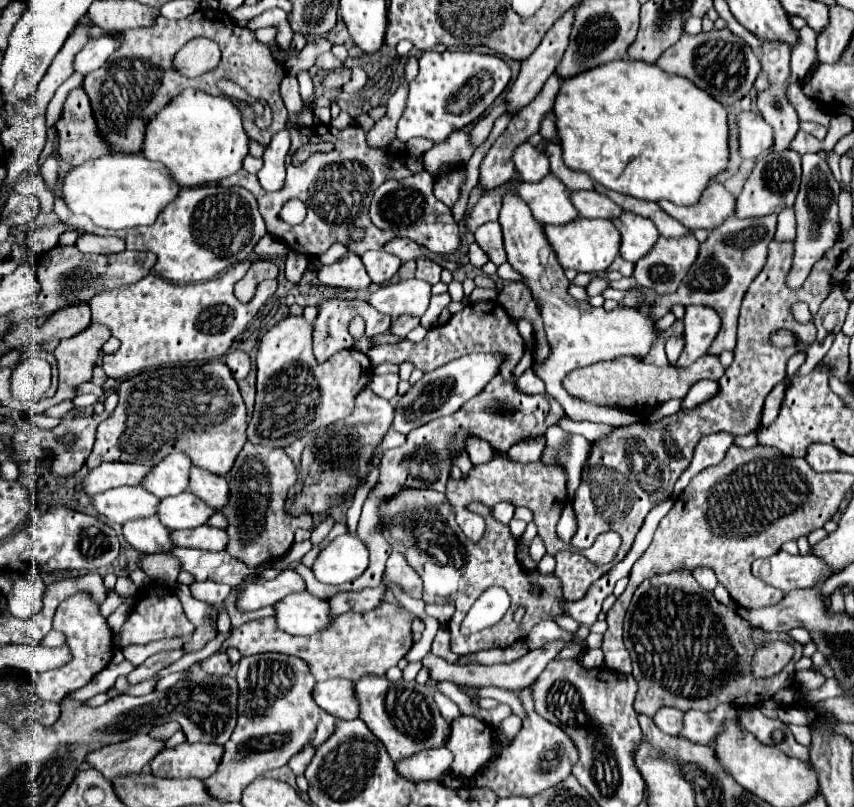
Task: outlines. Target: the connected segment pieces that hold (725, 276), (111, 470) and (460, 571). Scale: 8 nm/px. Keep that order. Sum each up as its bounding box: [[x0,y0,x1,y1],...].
[[647,216,777,354],[81,462,149,494],[379,488,563,654]]

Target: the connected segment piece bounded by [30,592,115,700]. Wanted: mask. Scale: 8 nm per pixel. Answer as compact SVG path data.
M77 592L59 604L53 618L53 630L59 630L65 636L65 644L71 652L71 662L67 662L61 668L41 672L39 676L30 678L33 693L41 700L63 700L67 694L79 690L111 662L113 652L115 652L113 630L109 628L107 618L101 616L99 604L93 600L89 592Z

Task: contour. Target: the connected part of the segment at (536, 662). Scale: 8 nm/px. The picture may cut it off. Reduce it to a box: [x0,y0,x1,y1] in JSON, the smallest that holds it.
[423,644,565,690]

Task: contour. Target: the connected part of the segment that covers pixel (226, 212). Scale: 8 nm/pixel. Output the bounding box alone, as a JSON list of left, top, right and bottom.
[111,186,267,284]

